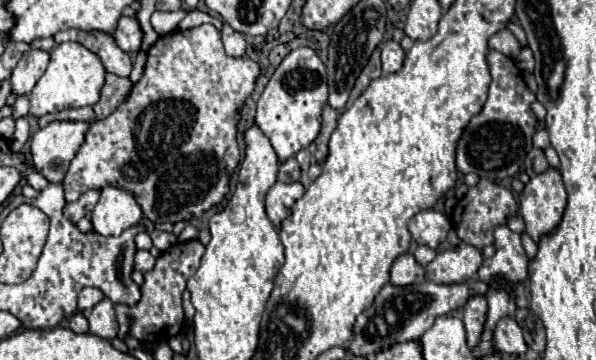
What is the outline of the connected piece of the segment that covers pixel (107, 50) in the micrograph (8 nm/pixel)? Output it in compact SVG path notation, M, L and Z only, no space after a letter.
M69 29L56 33L54 40L58 44L70 40L80 42L90 51L100 55L100 59L102 59L102 63L104 63L108 73L116 73L120 77L128 77L130 71L132 71L132 61L128 57L128 53L120 51L116 39L112 39L110 33Z

